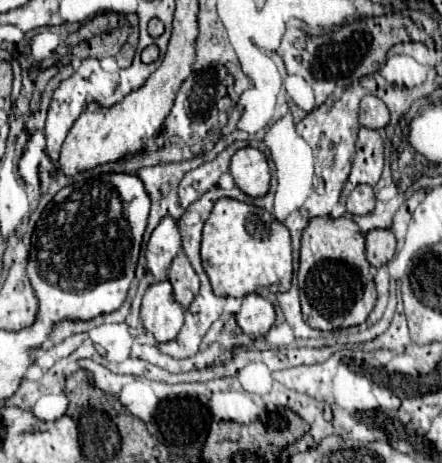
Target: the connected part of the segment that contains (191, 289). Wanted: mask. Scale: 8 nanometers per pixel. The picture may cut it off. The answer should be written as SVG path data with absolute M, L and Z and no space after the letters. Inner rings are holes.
M183 252L173 258L173 264L169 268L169 282L173 286L175 300L183 308L187 308L199 292L199 278Z

